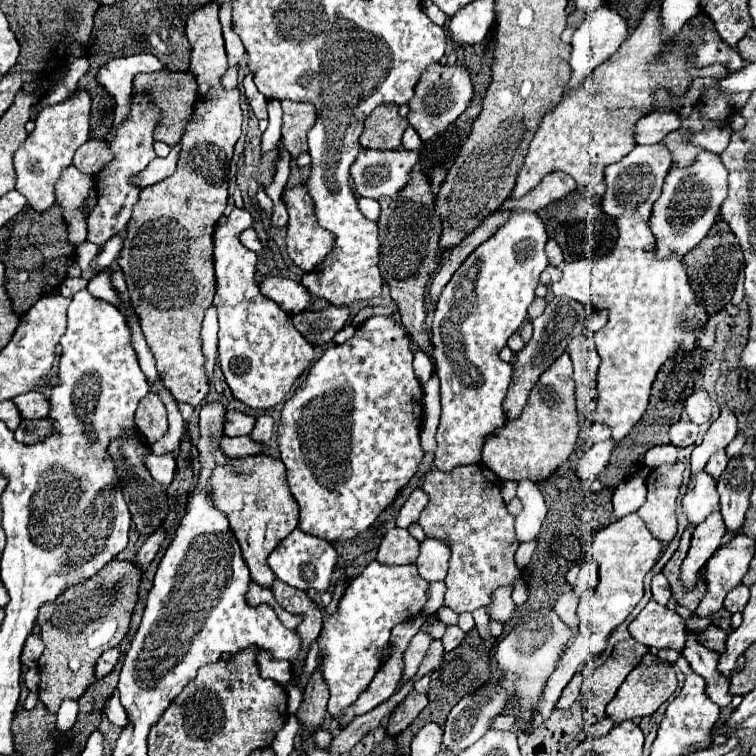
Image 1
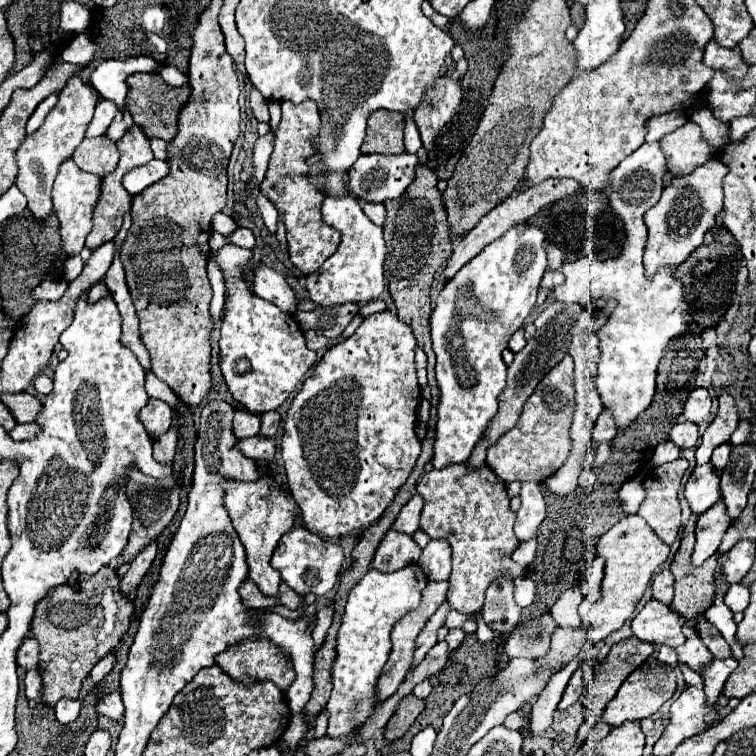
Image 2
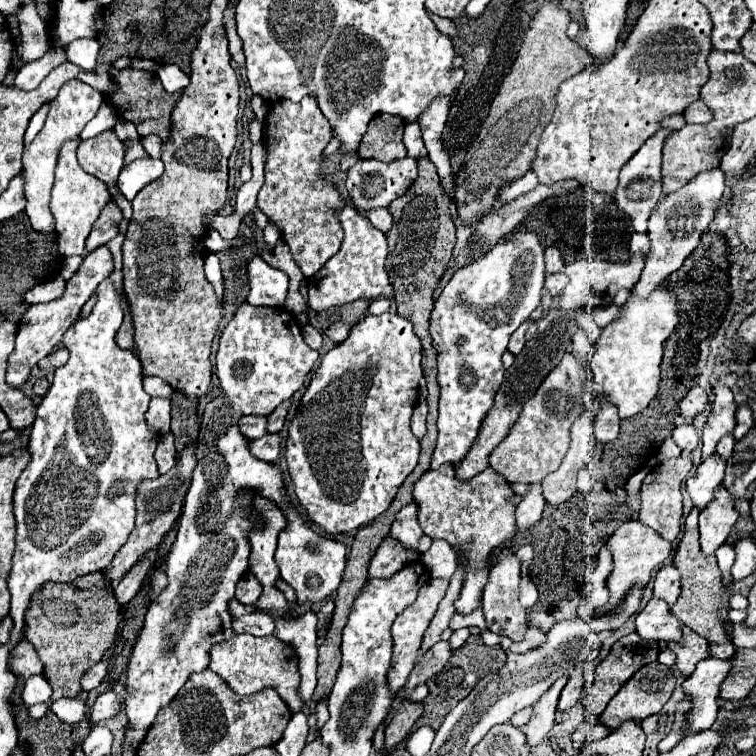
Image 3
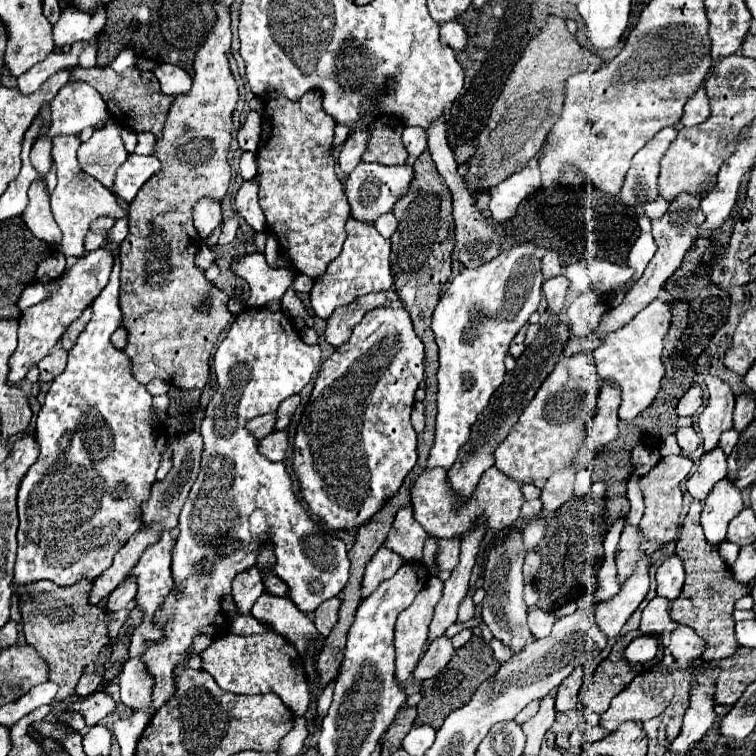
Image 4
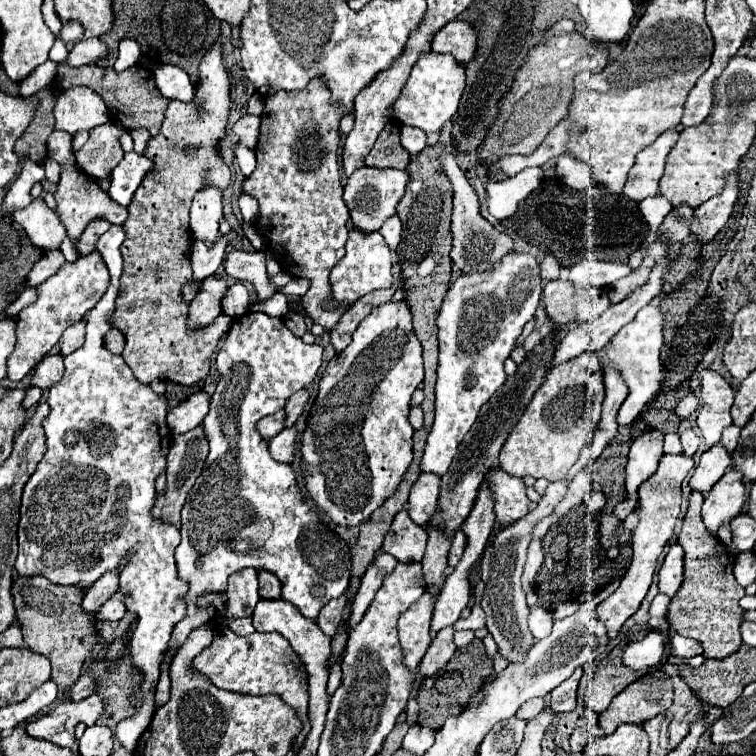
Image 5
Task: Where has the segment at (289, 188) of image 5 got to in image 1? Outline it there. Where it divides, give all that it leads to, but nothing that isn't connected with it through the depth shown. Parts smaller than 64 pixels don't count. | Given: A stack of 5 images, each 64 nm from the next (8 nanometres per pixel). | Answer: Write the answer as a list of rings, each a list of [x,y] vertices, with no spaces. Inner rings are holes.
[[[282,100],[284,122],[282,122],[282,146],[290,156],[308,152],[306,134],[316,122],[316,108],[310,102]],[[294,186],[290,190],[286,190],[282,194],[282,200],[286,204],[288,210],[288,234],[286,234],[286,242],[288,242],[288,256],[292,258],[292,262],[302,268],[304,272],[312,272],[316,266],[320,266],[326,258],[326,254],[332,250],[334,246],[334,234],[330,234],[326,228],[322,228],[316,220],[314,214],[314,200],[312,196],[306,192],[306,188],[302,186]]]

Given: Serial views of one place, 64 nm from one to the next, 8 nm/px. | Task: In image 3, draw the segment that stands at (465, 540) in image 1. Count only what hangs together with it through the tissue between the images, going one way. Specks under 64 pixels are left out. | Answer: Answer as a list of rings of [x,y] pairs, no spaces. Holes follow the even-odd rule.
[[[440,466],[438,470],[428,470],[418,478],[412,496],[418,504],[418,522],[424,534],[432,540],[444,538],[456,548],[460,560],[466,558],[470,562],[470,570],[466,570],[466,586],[456,602],[458,614],[466,616],[482,602],[482,590],[490,570],[488,560],[498,552],[498,548],[510,544],[516,534],[516,506],[512,502],[514,490],[510,482],[494,468],[488,468],[476,478],[462,482],[454,476],[454,466]]]

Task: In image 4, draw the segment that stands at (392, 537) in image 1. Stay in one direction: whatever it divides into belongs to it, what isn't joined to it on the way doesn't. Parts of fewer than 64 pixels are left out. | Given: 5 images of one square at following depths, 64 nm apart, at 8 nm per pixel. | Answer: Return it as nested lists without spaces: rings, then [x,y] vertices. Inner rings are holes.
[[[382,546],[374,556],[372,560],[368,562],[366,566],[366,572],[364,572],[364,580],[362,580],[362,600],[368,598],[378,586],[382,580],[390,578],[396,574],[396,570],[402,566],[402,558],[398,558],[398,554],[394,554],[392,550],[388,550],[386,546]]]

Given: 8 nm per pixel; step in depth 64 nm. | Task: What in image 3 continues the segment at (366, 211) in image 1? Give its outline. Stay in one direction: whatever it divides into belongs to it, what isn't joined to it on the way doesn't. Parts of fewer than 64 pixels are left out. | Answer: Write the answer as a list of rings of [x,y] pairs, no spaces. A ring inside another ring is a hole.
[[[372,210],[370,214],[366,214],[368,216],[368,220],[378,228],[378,230],[382,230],[384,234],[392,228],[392,214],[388,212],[388,210]]]

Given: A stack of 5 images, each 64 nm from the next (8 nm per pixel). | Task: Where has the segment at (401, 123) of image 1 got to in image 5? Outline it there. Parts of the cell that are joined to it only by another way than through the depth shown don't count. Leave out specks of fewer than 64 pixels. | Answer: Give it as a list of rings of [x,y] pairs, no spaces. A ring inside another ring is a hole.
[[[390,120],[390,124],[386,124],[382,134],[378,136],[374,150],[366,156],[366,166],[406,170],[410,162],[410,154],[402,150],[398,142],[398,134],[400,134],[400,122]]]

